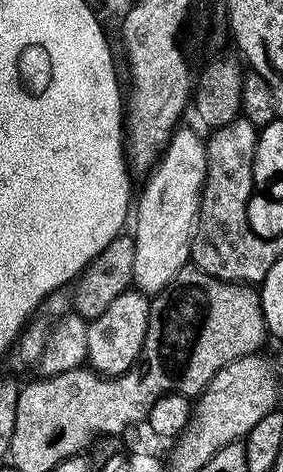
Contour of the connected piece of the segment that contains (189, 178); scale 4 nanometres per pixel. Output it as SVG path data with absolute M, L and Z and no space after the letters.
M178 128L169 138L169 142L156 165L148 174L149 182L137 201L137 226L131 230L135 243L135 269L133 285L146 295L156 295L175 279L180 269L186 268L191 261L193 248L193 230L197 223L197 209L201 206L201 188L205 185L207 159L205 158L205 141L193 129Z

